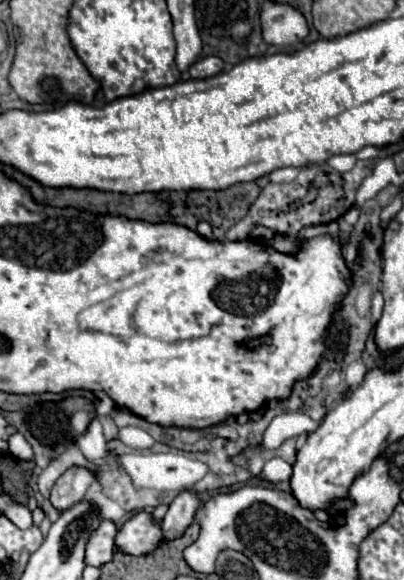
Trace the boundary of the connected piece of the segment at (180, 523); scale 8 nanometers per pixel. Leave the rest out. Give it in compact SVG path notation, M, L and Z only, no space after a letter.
M182 491L172 503L170 509L162 521L162 531L164 531L164 539L178 539L188 525L194 521L194 515L200 507L200 499L196 495L196 491Z

